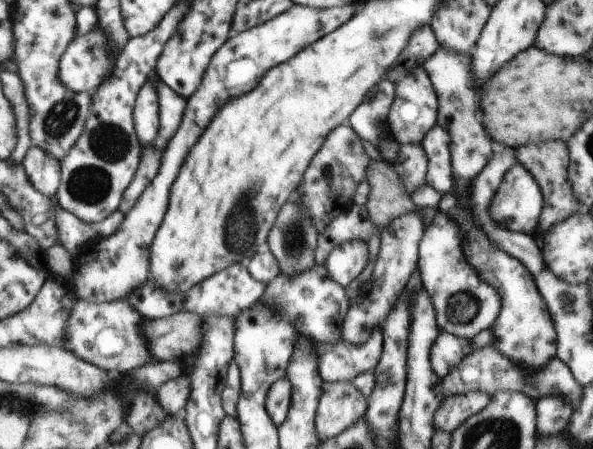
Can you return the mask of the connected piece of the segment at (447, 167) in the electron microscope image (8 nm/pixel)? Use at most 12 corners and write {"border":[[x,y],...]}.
{"border":[[434,126],[421,146],[428,158],[426,185],[452,191],[450,136]]}

